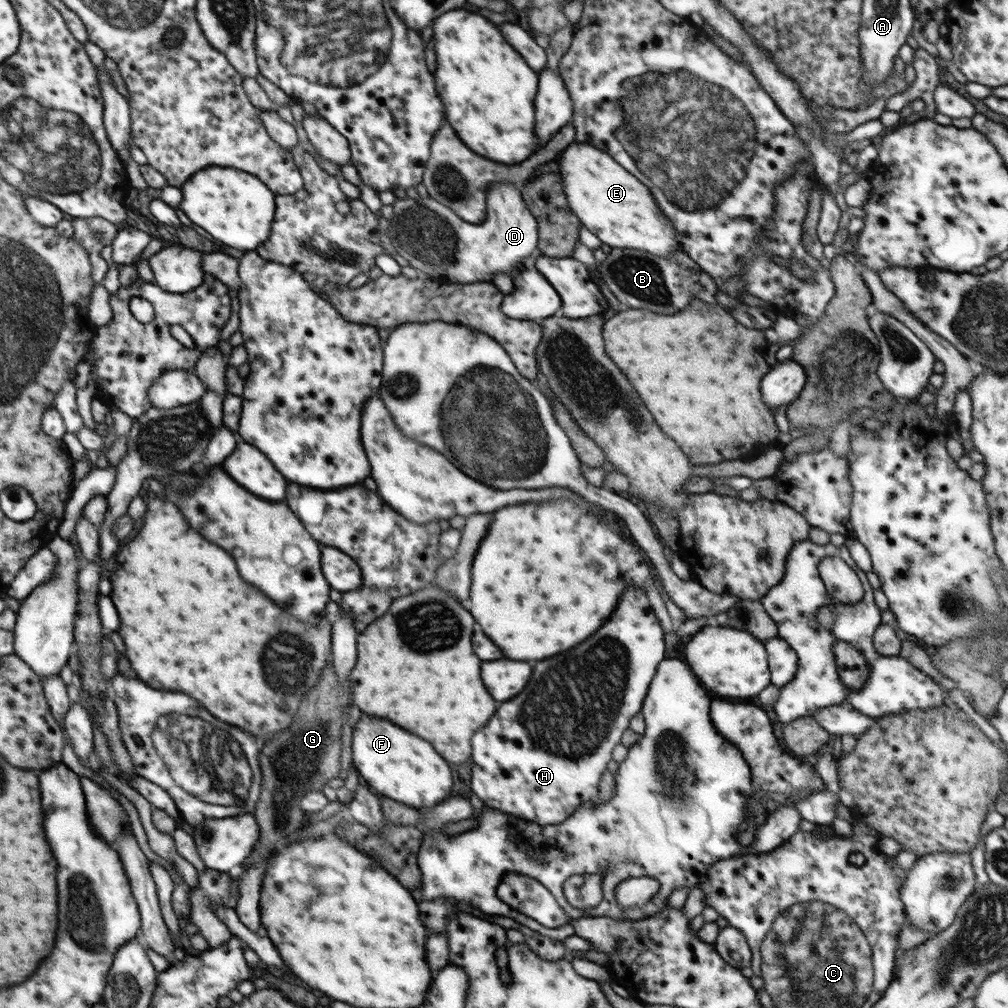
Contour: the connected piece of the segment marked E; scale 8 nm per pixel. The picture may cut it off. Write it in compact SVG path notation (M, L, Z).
M574 140L558 156L557 163L571 211L604 244L646 251L667 259L676 251L683 251L674 225L663 216L650 189L606 152Z

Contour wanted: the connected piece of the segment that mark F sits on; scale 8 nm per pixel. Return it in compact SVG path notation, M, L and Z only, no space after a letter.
M362 714L362 718L356 724L352 740L354 750L353 766L360 772L360 780L381 795L403 802L415 809L430 808L438 802L446 800L452 790L452 772L446 760L428 744L426 740L420 740L418 736L402 730L400 726Z

